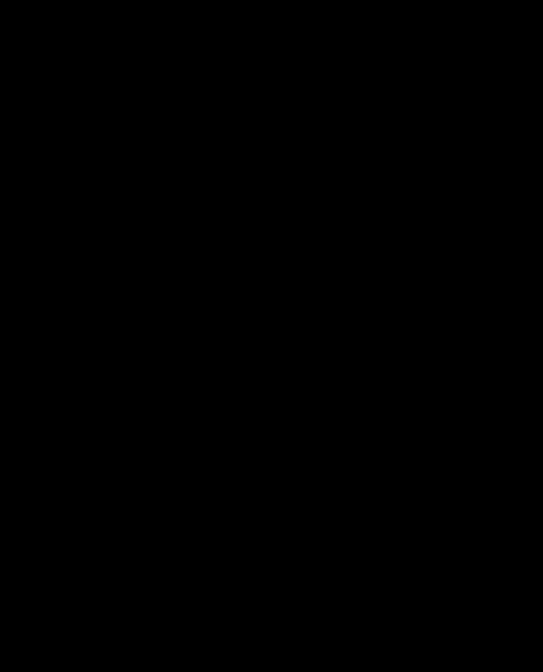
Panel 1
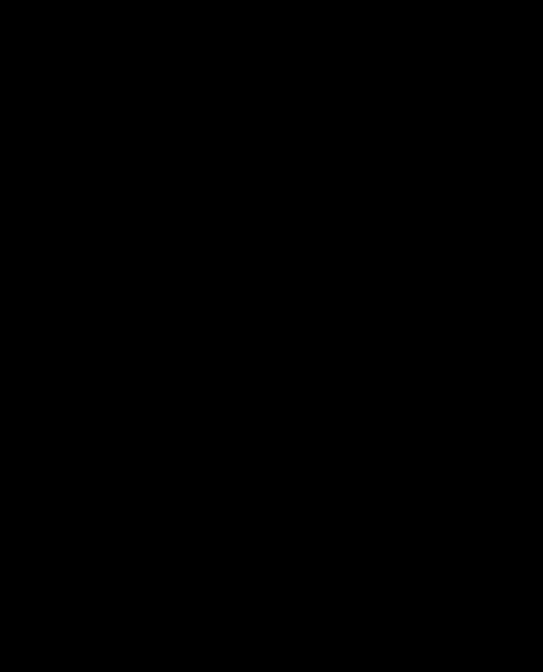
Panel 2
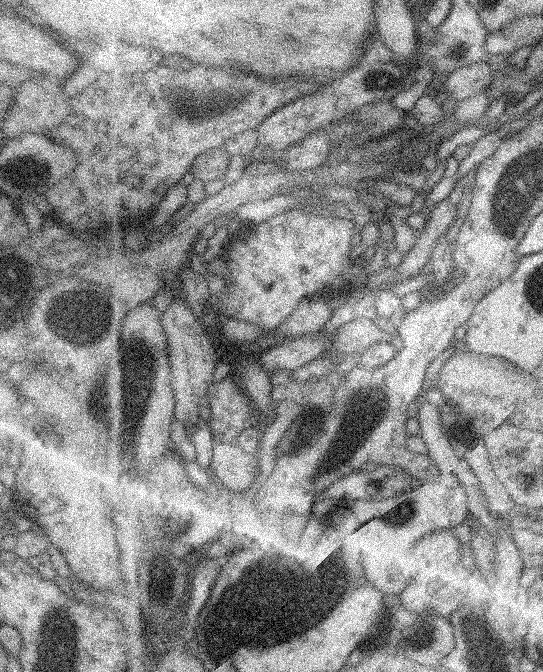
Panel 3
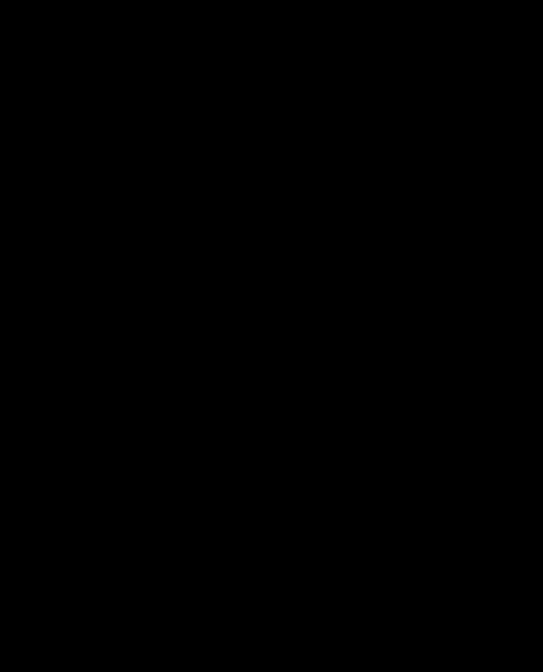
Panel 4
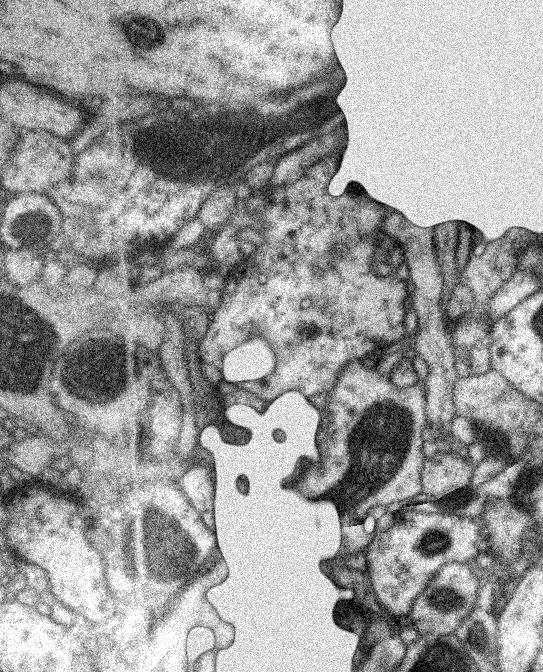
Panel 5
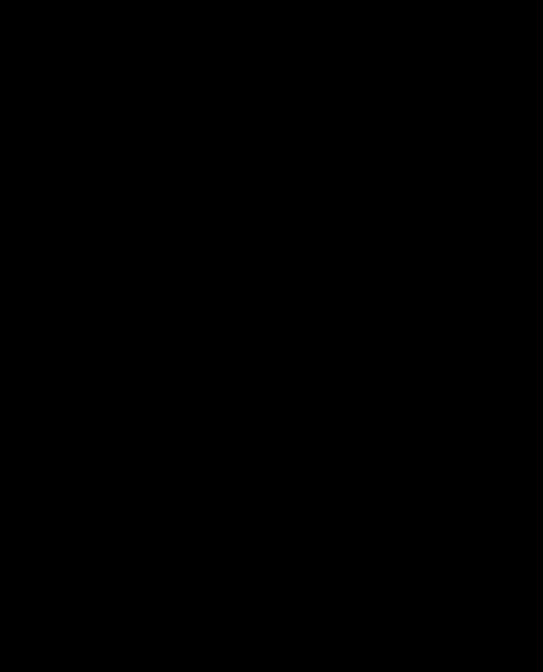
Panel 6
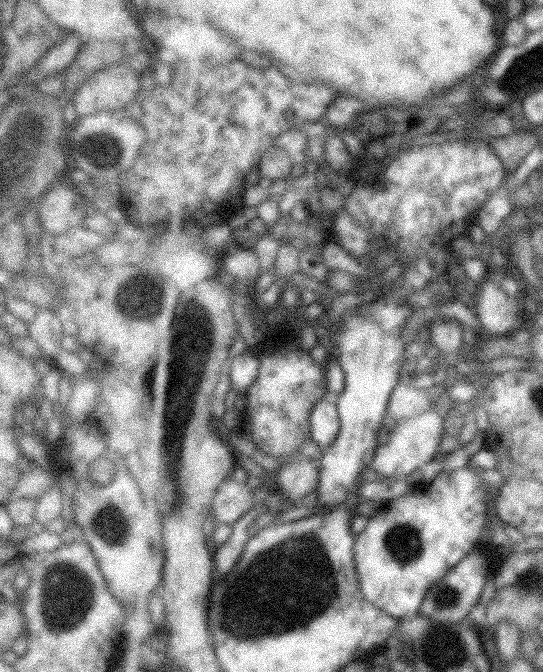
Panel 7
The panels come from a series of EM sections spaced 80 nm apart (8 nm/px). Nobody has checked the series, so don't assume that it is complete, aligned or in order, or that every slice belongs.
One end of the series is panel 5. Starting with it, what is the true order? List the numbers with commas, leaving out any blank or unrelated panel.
5, 3, 7

